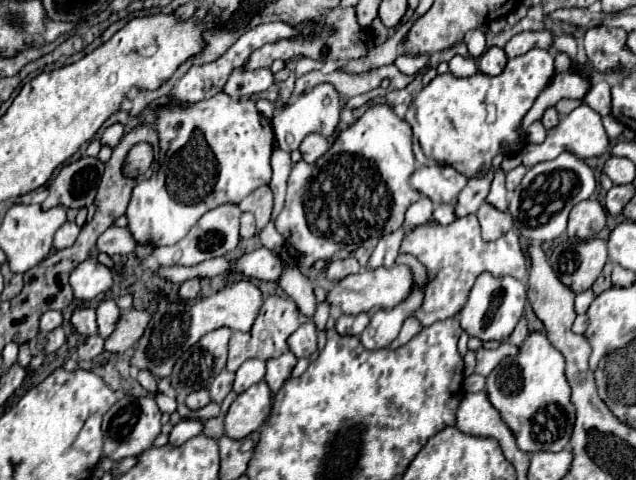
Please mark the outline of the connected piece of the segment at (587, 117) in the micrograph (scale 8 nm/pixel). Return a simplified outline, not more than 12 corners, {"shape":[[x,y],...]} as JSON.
{"shape":[[586,103],[524,145],[524,167],[562,151],[582,159],[610,151],[602,119]]}

